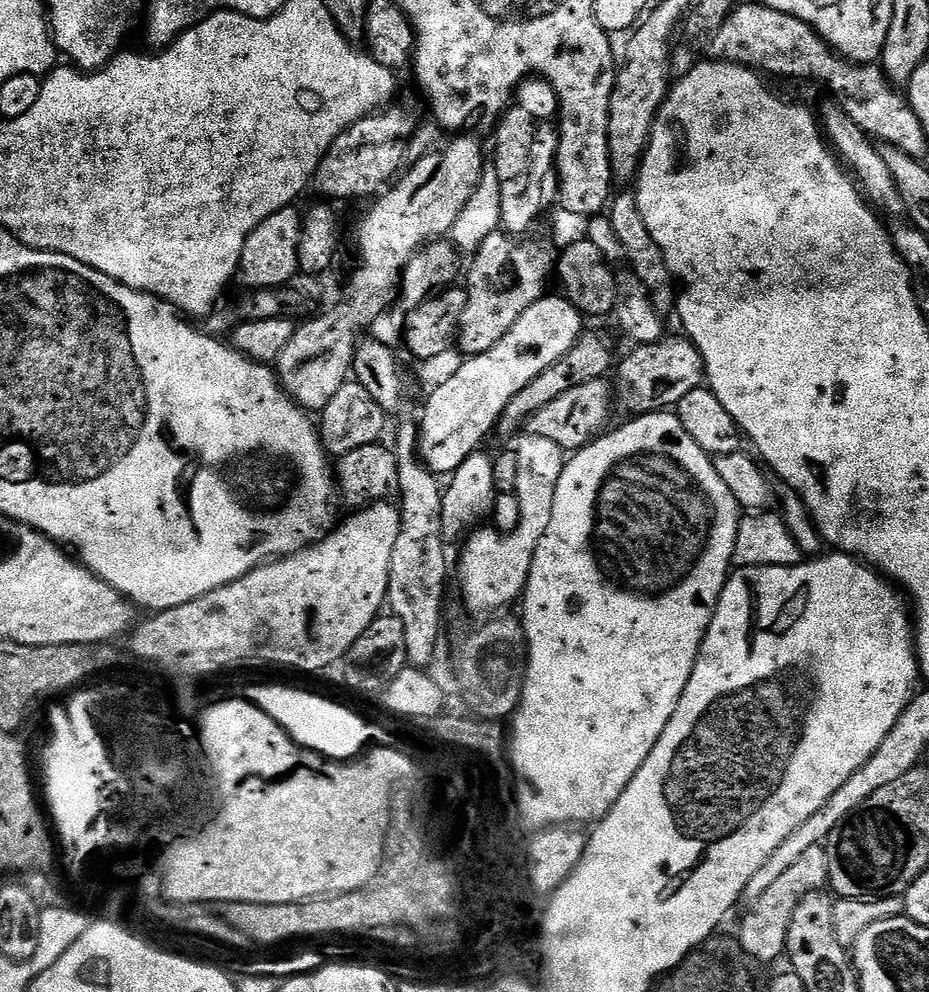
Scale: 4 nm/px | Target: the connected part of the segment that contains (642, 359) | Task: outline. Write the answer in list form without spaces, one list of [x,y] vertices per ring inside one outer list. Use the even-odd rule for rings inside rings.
[[[680,334],[670,336],[656,344],[633,347],[633,352],[619,361],[618,366],[623,368],[624,376],[632,380],[636,396],[640,396],[640,404],[636,404],[638,414],[675,409],[690,390],[698,390],[705,383],[704,359],[695,344]]]

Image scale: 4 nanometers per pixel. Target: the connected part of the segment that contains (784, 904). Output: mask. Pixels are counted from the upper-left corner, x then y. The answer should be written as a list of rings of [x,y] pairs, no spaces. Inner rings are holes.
[[[821,846],[806,850],[806,854],[802,854],[802,858],[798,858],[798,862],[794,862],[794,866],[790,866],[790,870],[786,870],[782,878],[776,879],[770,886],[770,890],[766,890],[766,894],[762,894],[762,898],[758,898],[758,902],[754,902],[747,909],[748,913],[745,914],[744,921],[740,924],[741,945],[739,944],[739,947],[744,955],[753,961],[761,960],[764,964],[778,959],[779,956],[781,959],[788,946],[790,922],[794,918],[800,899],[811,892],[821,891],[827,884],[827,847]]]

